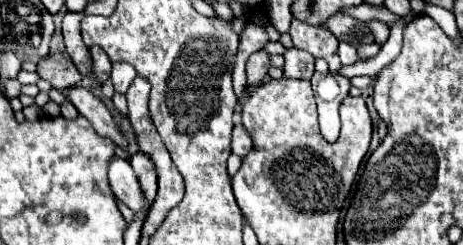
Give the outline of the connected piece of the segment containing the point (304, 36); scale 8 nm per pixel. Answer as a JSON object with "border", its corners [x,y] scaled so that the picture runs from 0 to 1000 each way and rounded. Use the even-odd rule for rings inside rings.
{"border":[[[641,78],[629,86],[624,143],[633,192],[667,208],[676,233],[698,233],[711,257],[711,298],[728,306],[737,249],[728,224],[728,159],[708,122],[691,106],[667,106]]]}

